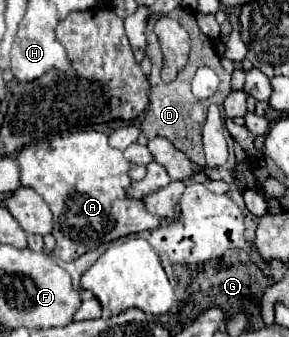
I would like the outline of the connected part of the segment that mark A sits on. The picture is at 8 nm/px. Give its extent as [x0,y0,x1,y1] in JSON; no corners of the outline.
[17,130,165,262]

